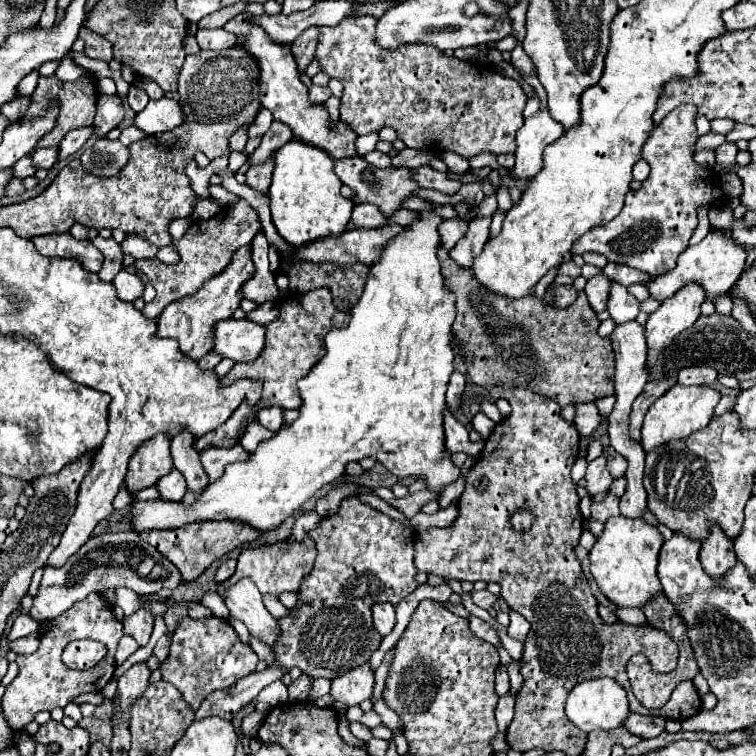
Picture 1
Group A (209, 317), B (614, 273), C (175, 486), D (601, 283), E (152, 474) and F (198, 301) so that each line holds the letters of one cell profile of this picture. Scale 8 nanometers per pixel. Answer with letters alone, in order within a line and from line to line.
A F
B
C
D
E

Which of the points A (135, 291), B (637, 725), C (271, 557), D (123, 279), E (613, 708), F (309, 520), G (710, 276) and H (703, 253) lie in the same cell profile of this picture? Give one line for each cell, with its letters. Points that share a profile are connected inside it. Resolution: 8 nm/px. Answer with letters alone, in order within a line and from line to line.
A D
B
C
E
F
G H

